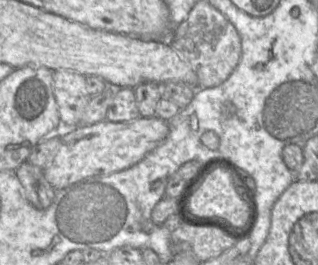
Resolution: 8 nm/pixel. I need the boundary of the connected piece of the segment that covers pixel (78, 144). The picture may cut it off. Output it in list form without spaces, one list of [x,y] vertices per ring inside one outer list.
[[[142,117],[126,122],[101,121],[92,125],[61,130],[60,146],[44,171],[46,180],[55,190],[64,189],[88,177],[105,176],[130,168],[141,161],[149,152],[160,145],[169,134],[168,122],[159,118]]]

